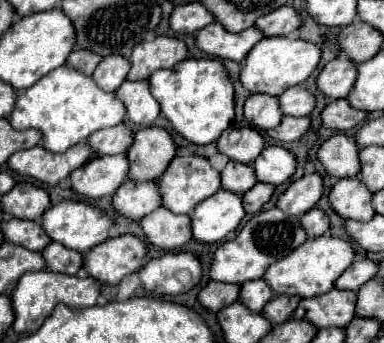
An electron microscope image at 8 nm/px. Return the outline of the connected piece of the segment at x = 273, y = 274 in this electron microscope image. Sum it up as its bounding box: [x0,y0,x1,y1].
[262,236,354,298]

